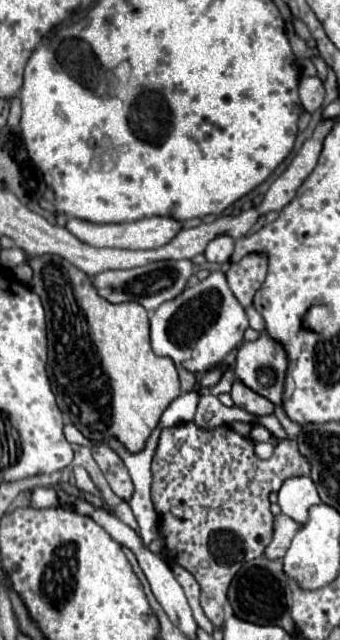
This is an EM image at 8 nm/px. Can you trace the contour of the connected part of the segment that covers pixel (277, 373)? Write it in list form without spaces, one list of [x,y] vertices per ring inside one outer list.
[[[267,332],[255,342],[245,342],[237,352],[235,376],[255,394],[279,406],[283,400],[283,380],[287,370],[287,356]]]

